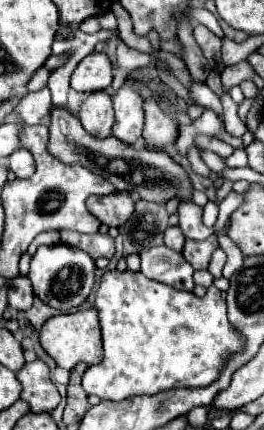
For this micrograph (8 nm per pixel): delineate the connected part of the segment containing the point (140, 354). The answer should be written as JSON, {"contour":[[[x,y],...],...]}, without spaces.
{"contour":[[[107,271],[97,287],[97,313],[105,355],[99,365],[91,365],[85,371],[83,389],[101,399],[123,401],[135,395],[157,395],[165,389],[211,385],[217,373],[221,373],[221,365],[225,365],[229,353],[237,353],[237,349],[245,347],[241,333],[227,321],[225,311],[225,299],[213,285],[205,297],[197,297],[191,291],[177,291],[165,283],[151,281],[143,273]]]}

